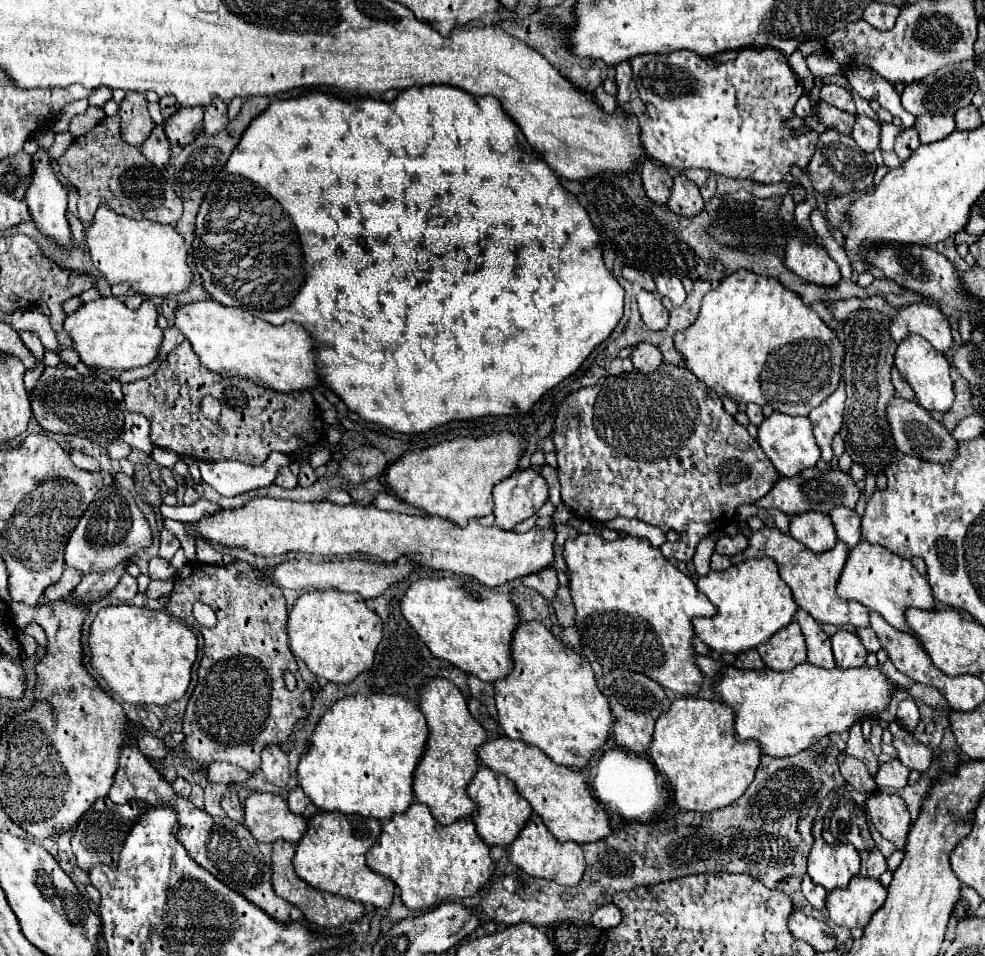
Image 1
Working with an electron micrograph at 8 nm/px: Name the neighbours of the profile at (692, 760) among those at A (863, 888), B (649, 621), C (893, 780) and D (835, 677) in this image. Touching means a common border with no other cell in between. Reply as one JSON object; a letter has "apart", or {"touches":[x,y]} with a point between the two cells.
{"A":"apart","B":{"touches":[687,695]},"C":"apart","D":{"touches":[733,727]}}

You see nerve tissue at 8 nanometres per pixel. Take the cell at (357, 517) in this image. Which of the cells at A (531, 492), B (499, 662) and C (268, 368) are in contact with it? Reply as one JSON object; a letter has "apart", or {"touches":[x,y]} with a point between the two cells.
{"A":{"touches":[502,529]},"B":{"touches":[471,578]},"C":"apart"}

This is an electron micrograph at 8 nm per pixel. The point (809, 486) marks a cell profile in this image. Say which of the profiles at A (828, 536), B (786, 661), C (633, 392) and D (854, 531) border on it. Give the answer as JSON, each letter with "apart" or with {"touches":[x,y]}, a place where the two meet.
{"A":{"touches":[809,512]},"B":"apart","C":{"touches":[769,489]},"D":{"touches":[841,505]}}

